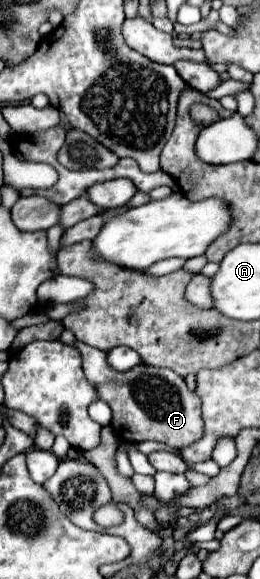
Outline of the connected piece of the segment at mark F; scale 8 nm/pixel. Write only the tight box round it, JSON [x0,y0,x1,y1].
[75,343,203,449]

